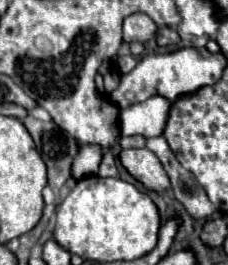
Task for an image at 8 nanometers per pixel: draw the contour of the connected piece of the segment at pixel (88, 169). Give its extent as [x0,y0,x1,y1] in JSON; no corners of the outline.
[71,144,103,180]

